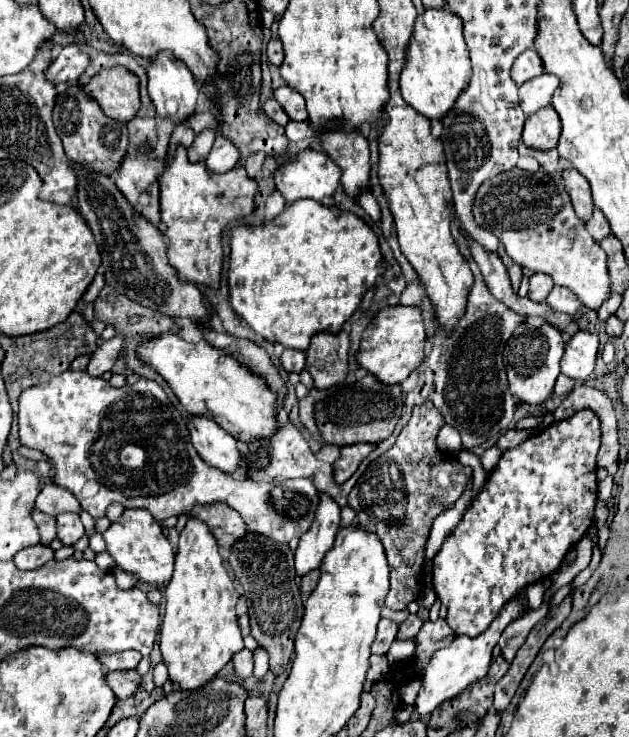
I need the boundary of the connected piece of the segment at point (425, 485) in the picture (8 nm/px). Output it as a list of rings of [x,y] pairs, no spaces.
[[[431,401],[415,405],[395,445],[369,463],[349,493],[347,505],[357,513],[357,527],[375,533],[385,547],[391,569],[391,589],[385,605],[393,611],[401,611],[417,599],[425,561],[423,549],[433,519],[461,497],[471,479],[469,467],[461,465],[455,455],[439,451],[437,433],[443,425],[443,415]]]

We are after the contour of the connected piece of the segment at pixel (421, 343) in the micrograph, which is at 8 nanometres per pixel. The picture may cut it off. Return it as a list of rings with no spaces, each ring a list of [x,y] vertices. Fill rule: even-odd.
[[[385,307],[381,309],[367,329],[363,331],[359,351],[355,355],[361,369],[369,371],[373,377],[387,385],[403,383],[423,361],[423,347],[425,347],[425,329],[421,319],[419,307]]]

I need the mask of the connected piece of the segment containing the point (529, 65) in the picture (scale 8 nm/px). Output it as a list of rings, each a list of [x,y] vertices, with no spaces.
[[[535,49],[523,51],[511,67],[511,77],[517,85],[523,85],[527,79],[533,79],[541,73],[543,73],[543,63],[541,63],[541,57],[537,55]]]

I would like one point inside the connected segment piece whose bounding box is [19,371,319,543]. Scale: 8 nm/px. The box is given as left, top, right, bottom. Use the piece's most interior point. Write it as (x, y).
(95, 434)

